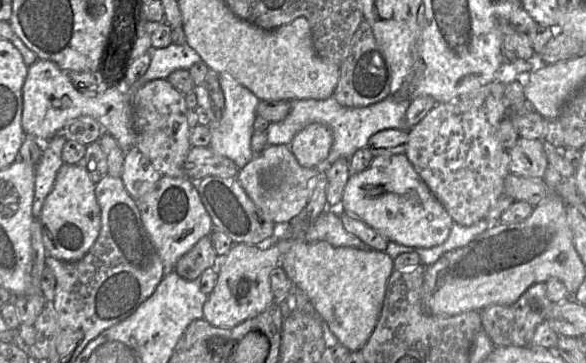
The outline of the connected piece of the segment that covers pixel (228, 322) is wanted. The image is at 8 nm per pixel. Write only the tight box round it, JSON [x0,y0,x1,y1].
[203,243,279,328]

